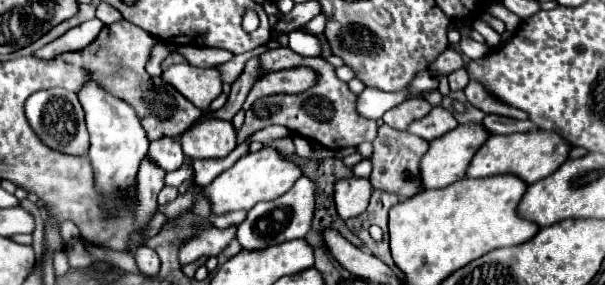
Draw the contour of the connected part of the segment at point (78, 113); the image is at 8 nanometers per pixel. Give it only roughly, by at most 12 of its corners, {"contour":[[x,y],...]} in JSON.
{"contour":[[38,90],[26,118],[44,144],[66,154],[90,148],[78,96]]}

